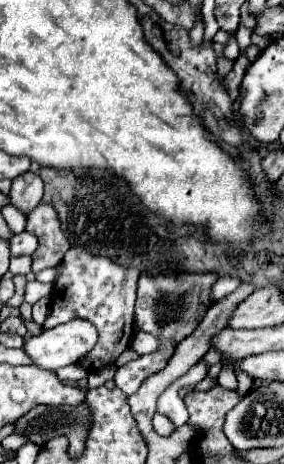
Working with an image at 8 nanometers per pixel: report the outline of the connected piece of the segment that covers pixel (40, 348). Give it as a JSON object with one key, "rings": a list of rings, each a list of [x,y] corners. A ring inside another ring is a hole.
{"rings":[[[73,319],[55,329],[45,329],[37,337],[29,337],[23,351],[41,369],[55,371],[77,363],[97,341],[97,329],[87,321]]]}

